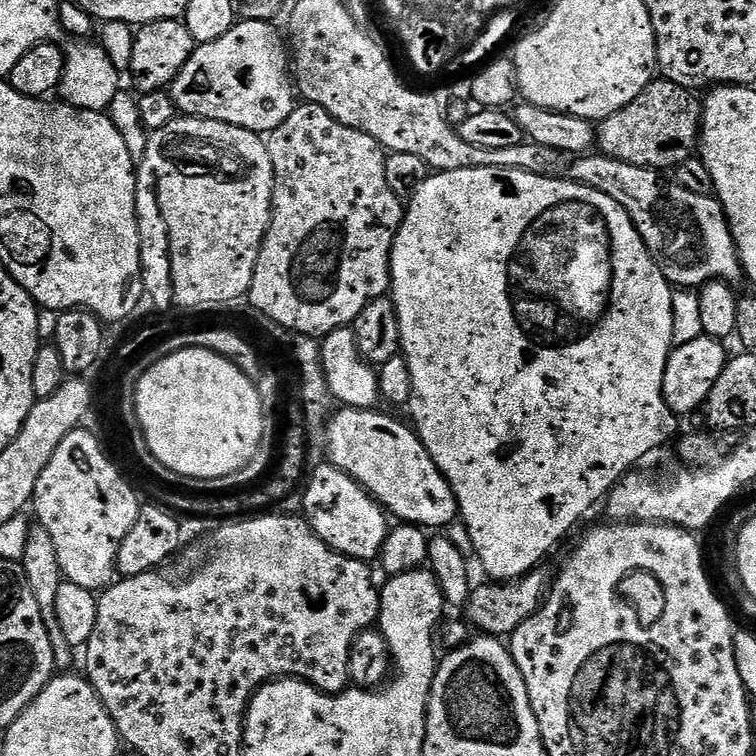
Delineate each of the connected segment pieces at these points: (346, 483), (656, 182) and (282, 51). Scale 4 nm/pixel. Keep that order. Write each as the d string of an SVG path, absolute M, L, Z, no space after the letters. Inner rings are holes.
M321 462L316 469L314 468L307 473L306 483L302 488L302 493L304 492L302 515L306 523L312 527L312 533L318 538L322 538L322 542L326 542L326 546L333 548L338 554L365 562L375 561L379 557L390 531L388 513L357 480L350 478L348 472L327 462Z
M581 154L569 163L567 179L598 190L630 214L645 246L663 265L664 277L677 289L699 290L711 280L736 282L742 269L724 207L715 195L690 194L675 179L655 168L643 168L603 154Z
M241 19L222 38L209 44L201 44L182 66L178 78L170 85L170 95L177 109L184 116L199 116L202 120L217 120L234 126L242 126L251 132L270 134L286 118L294 107L294 80L290 75L290 52L283 35L276 33L275 23L266 20Z

